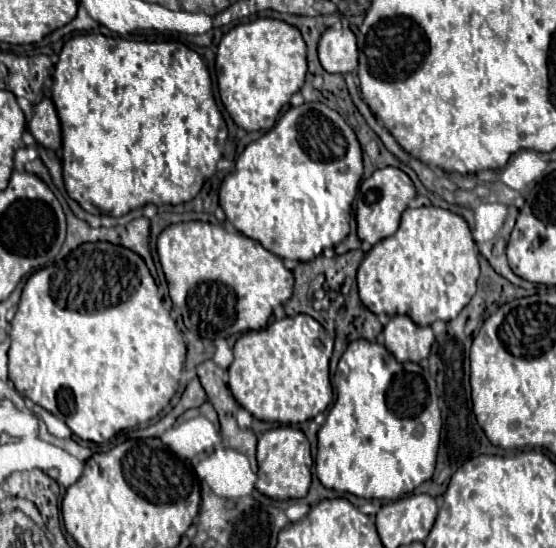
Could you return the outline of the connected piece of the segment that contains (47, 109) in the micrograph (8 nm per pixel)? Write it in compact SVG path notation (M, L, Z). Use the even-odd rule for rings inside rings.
M44 97L42 101L32 105L32 121L28 121L28 131L42 147L50 151L58 151L62 143L62 129L56 115L56 107L52 99Z

